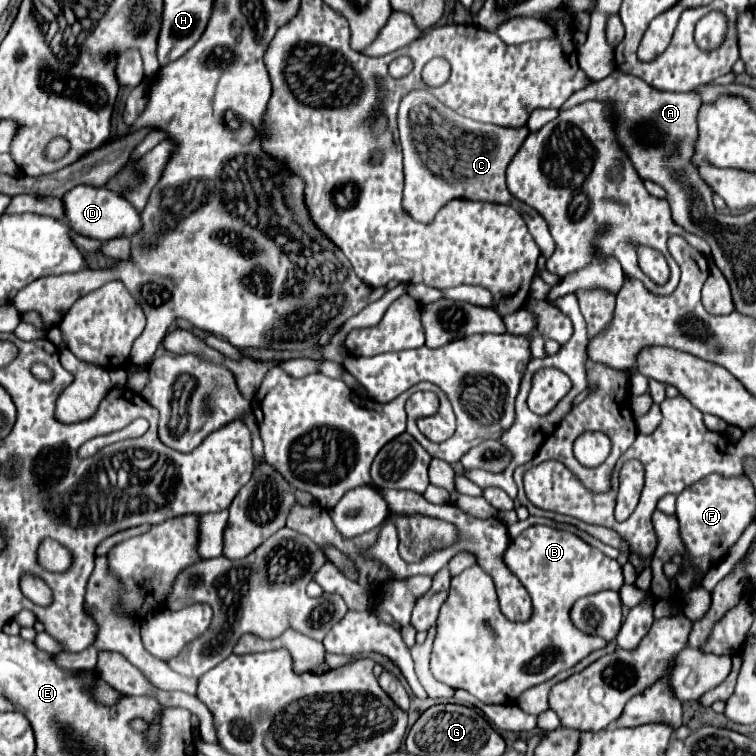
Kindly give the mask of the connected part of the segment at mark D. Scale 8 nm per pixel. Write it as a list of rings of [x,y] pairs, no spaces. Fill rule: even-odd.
[[[76,186],[72,190],[68,190],[62,196],[64,202],[64,216],[66,216],[66,224],[88,238],[96,238],[100,242],[112,240],[116,236],[132,236],[132,232],[140,230],[140,214],[138,210],[122,196],[118,196],[116,192],[108,190],[108,188],[96,188],[96,186]]]

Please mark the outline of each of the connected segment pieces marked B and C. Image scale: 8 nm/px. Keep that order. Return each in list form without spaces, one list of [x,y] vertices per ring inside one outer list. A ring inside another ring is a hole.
[[[550,526],[526,528],[506,548],[504,564],[522,582],[522,586],[528,590],[532,598],[530,620],[526,622],[506,620],[506,616],[500,612],[498,606],[498,596],[492,576],[480,566],[466,568],[450,582],[448,598],[442,604],[436,620],[436,636],[434,636],[432,658],[430,658],[430,670],[436,680],[448,684],[454,690],[462,688],[486,704],[514,704],[516,696],[520,696],[520,692],[524,692],[526,688],[550,680],[558,672],[572,668],[590,652],[604,648],[606,646],[604,638],[584,634],[578,628],[574,628],[574,624],[570,624],[570,608],[582,596],[590,596],[602,590],[620,590],[624,584],[622,568],[616,560],[608,558],[598,548],[586,544],[576,534],[566,530],[556,530]]]
[[[412,90],[400,102],[398,132],[406,174],[402,208],[415,208],[415,216],[411,216],[414,220],[426,225],[431,223],[444,202],[452,198],[510,204],[512,208],[520,210],[530,234],[540,246],[542,256],[552,256],[556,242],[552,240],[544,218],[534,208],[524,208],[524,204],[516,200],[506,188],[506,168],[530,133],[526,125],[500,128],[474,122],[446,108],[428,90]]]

